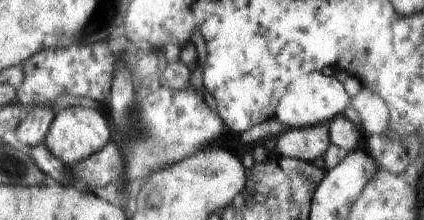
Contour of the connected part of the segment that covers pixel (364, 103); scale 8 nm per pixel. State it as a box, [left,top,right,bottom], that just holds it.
[351,89,390,135]

